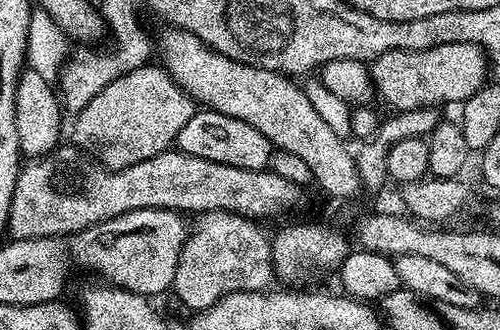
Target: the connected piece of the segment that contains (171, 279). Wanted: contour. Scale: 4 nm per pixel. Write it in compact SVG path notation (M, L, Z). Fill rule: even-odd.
M153 208L113 216L113 220L105 220L74 235L75 258L93 273L100 274L103 280L109 280L112 286L148 296L163 294L166 290L168 293L175 285L177 264L189 233L183 218L180 211Z

